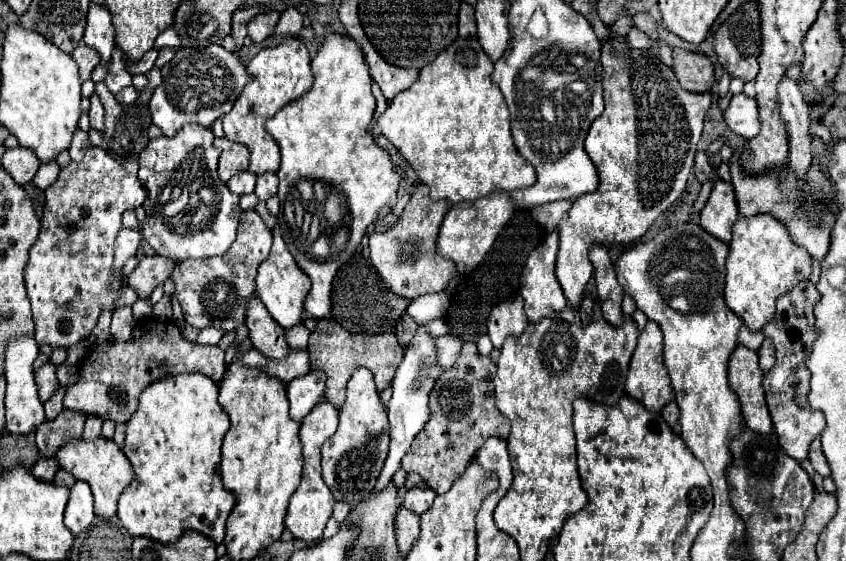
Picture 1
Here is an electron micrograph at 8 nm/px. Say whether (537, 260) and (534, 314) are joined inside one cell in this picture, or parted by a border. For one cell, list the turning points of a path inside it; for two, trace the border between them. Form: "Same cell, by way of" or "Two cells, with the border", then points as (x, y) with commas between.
Same cell, by way of (536, 313)

